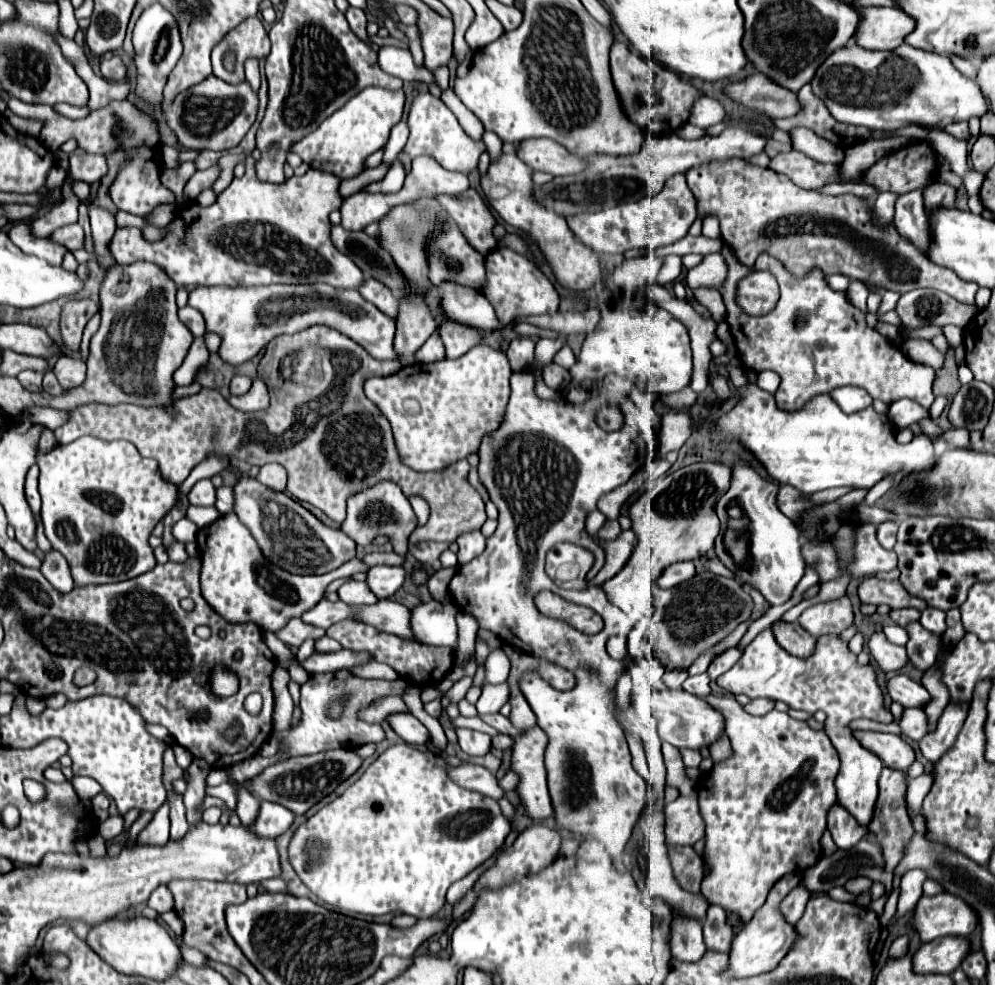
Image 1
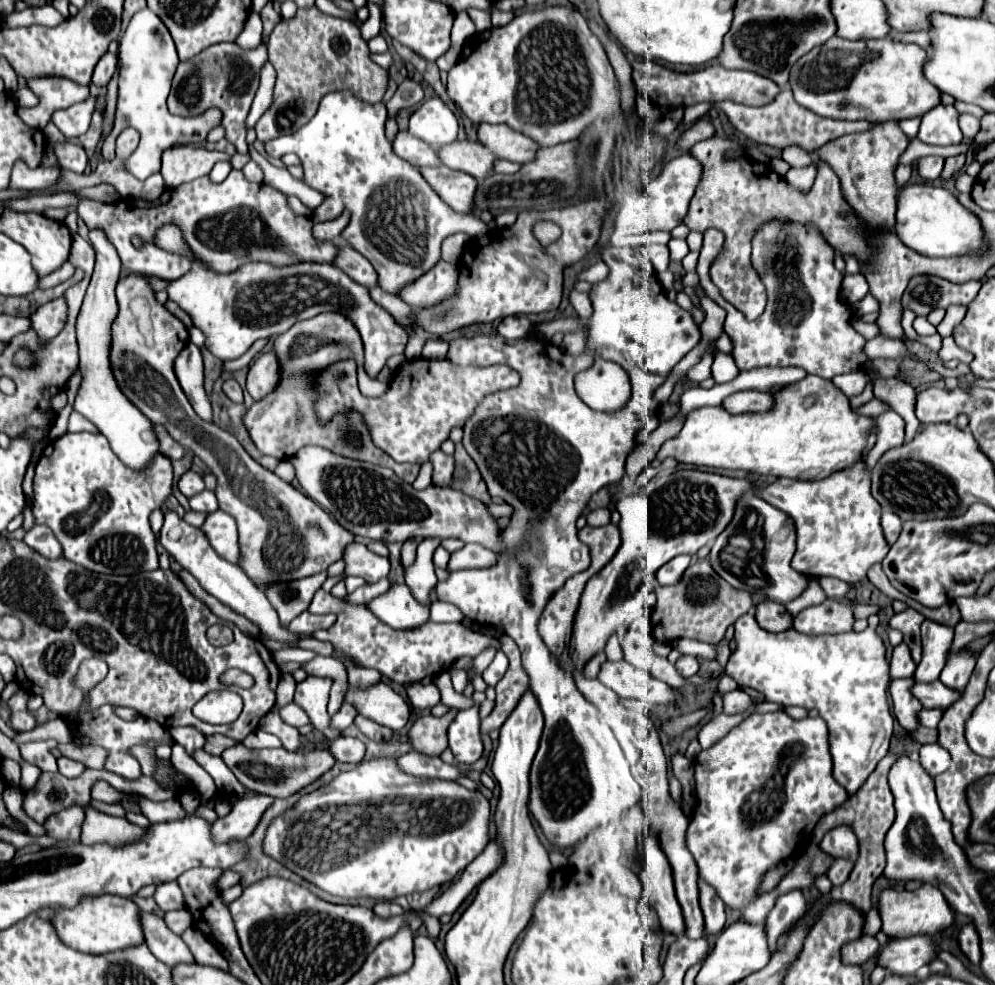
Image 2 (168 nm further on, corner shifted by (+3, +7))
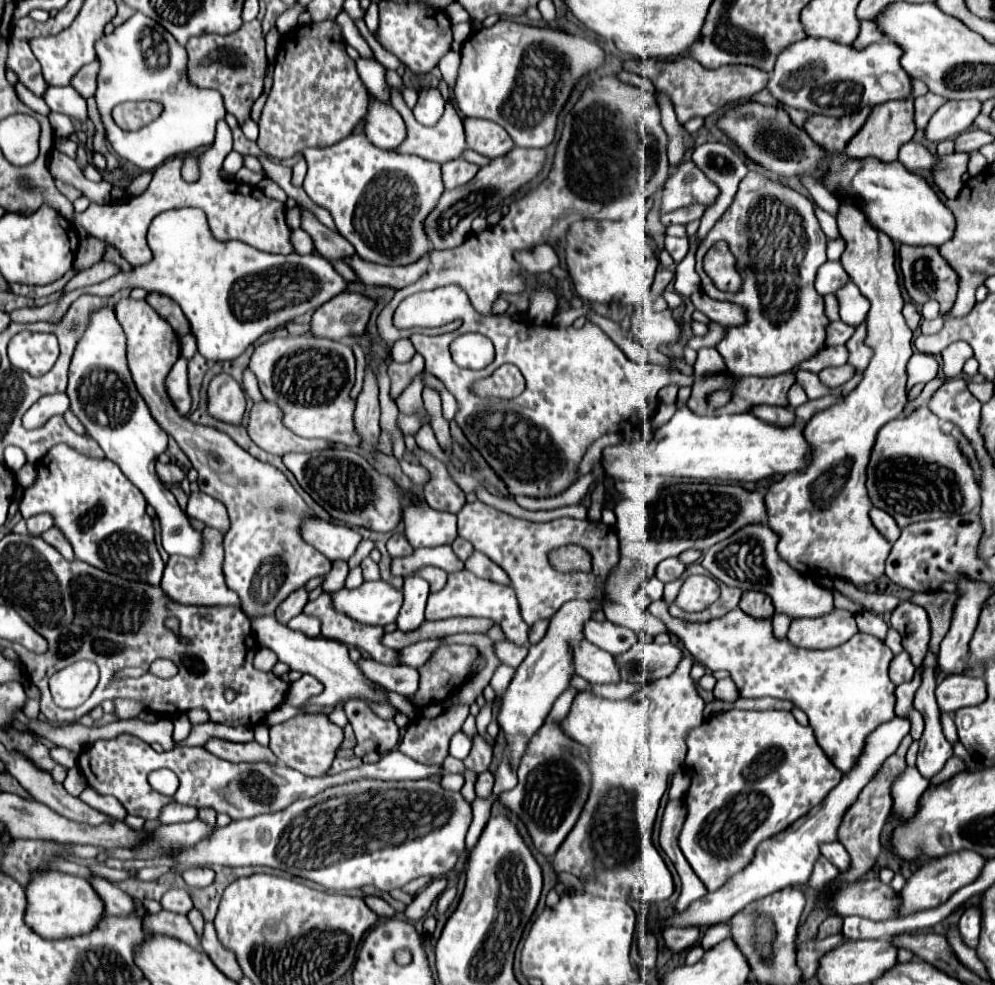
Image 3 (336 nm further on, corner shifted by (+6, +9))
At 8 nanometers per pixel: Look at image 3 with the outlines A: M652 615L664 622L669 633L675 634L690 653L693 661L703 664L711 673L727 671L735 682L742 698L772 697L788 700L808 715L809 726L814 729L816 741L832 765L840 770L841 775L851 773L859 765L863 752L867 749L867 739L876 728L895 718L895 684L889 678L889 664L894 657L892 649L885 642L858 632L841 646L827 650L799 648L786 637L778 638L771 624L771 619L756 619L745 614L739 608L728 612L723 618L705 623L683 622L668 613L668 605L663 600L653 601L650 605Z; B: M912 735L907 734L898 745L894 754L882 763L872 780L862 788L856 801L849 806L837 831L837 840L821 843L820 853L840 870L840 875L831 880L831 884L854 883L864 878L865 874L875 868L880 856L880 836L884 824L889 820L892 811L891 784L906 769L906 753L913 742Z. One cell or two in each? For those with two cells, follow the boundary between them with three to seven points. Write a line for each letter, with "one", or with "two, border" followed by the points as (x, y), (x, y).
A: one
B: two, border (838, 839), (847, 851), (850, 859), (849, 865), (841, 872)

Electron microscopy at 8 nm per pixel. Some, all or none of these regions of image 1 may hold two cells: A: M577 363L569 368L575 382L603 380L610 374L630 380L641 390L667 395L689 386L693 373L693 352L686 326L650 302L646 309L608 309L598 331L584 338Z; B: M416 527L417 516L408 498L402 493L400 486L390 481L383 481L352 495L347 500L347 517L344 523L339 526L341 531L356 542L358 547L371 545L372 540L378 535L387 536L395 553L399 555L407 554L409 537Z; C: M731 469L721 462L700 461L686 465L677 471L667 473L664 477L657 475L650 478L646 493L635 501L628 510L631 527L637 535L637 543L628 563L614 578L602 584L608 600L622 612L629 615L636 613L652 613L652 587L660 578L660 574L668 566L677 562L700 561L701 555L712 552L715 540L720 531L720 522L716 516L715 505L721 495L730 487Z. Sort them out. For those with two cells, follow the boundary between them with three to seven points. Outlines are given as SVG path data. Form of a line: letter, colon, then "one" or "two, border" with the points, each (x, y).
A: one
B: one
C: one

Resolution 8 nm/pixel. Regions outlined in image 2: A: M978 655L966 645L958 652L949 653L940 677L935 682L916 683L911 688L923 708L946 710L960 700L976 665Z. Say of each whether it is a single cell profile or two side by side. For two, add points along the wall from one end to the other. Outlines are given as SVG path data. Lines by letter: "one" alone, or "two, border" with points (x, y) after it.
A: two, border (938, 679), (950, 687), (961, 693)

